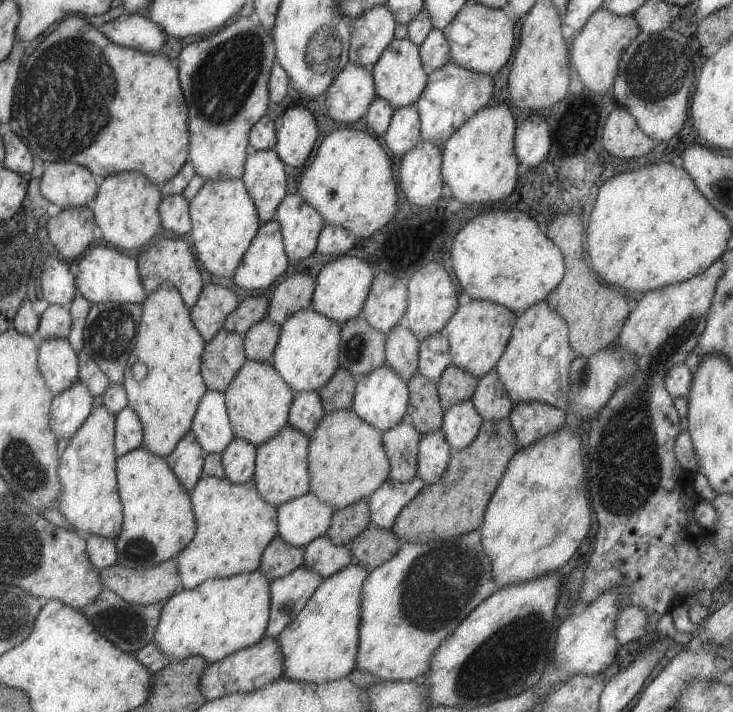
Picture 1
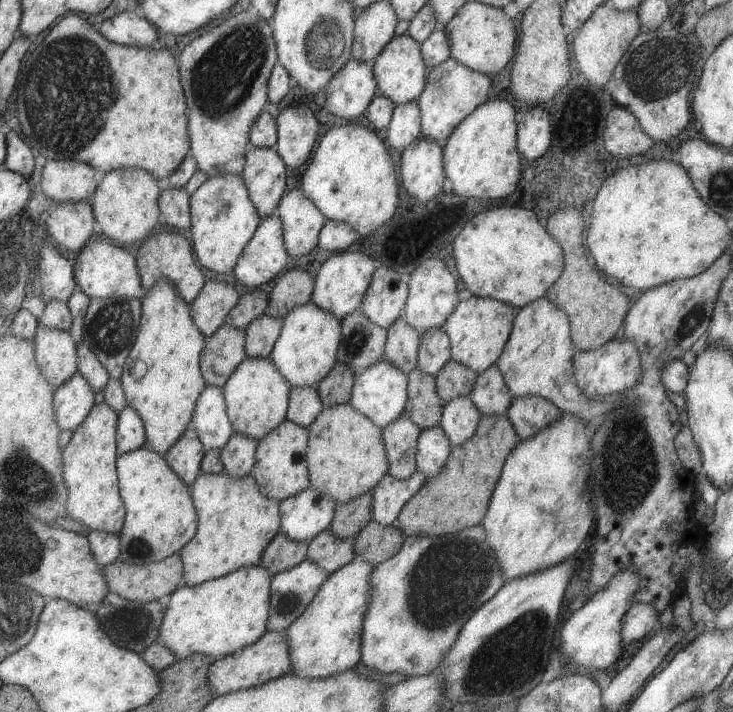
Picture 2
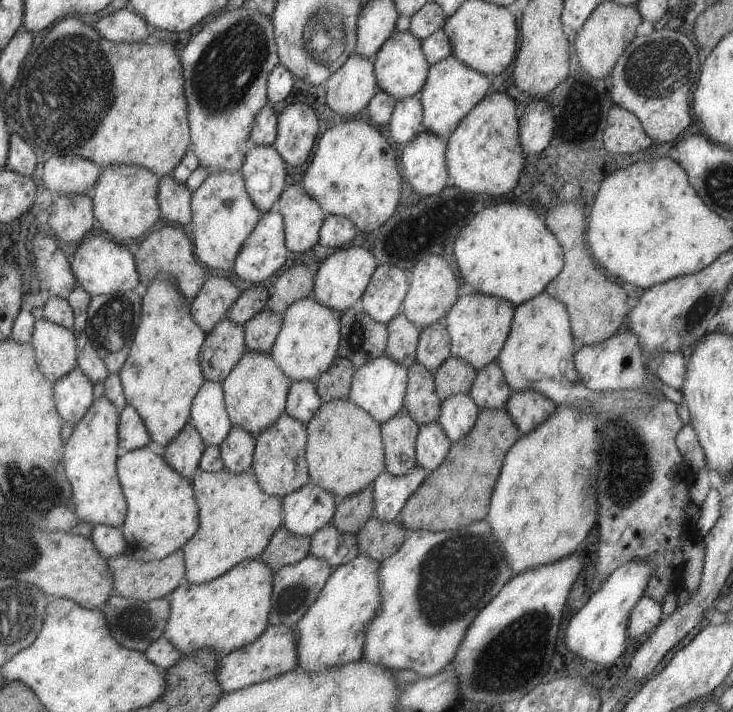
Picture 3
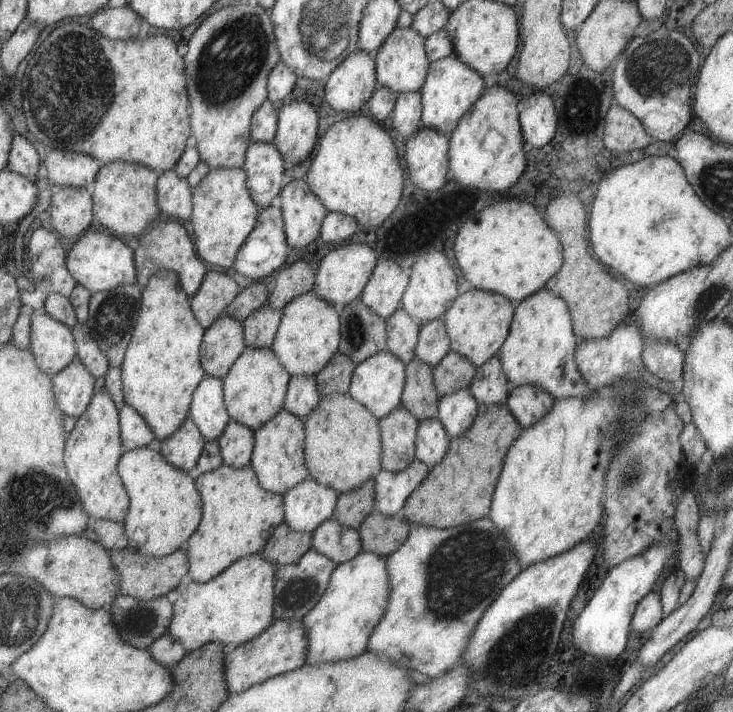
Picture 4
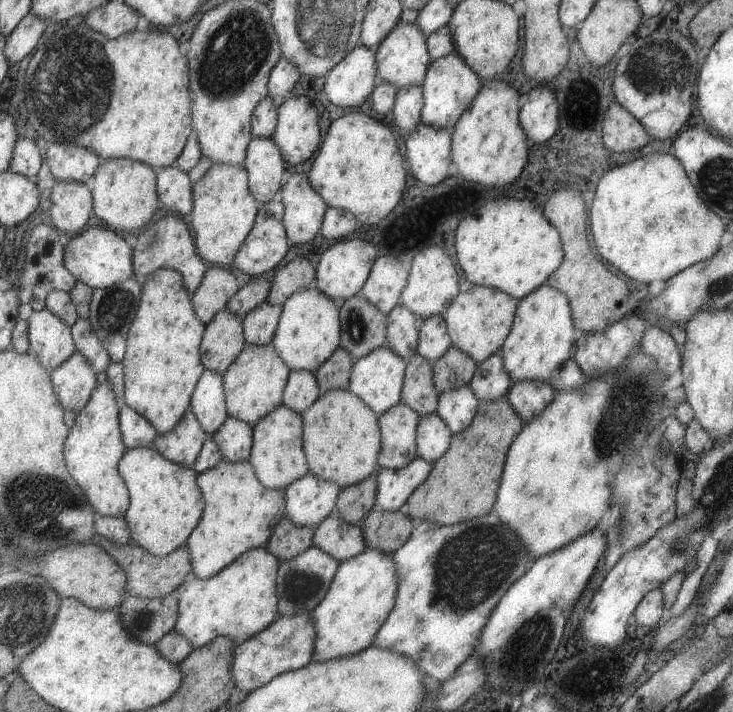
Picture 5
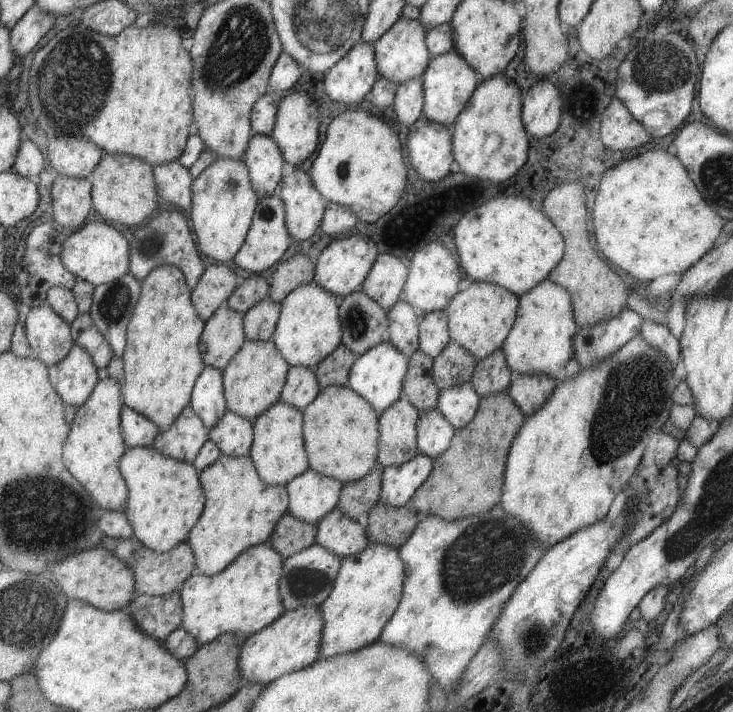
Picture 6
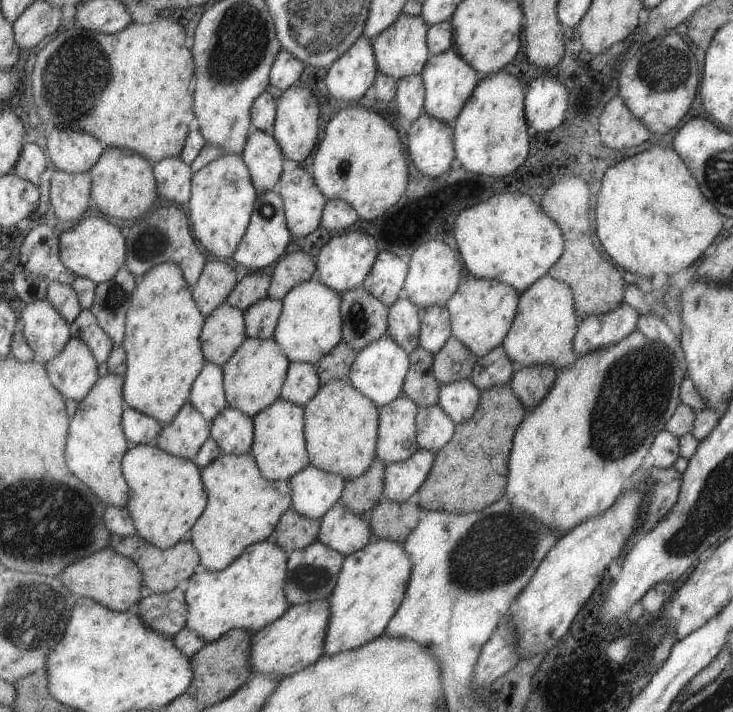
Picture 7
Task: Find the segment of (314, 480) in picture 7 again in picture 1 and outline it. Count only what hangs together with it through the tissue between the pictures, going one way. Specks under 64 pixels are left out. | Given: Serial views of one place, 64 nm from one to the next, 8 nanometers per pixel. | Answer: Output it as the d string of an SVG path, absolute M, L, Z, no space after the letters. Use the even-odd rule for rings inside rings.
M313 492L277 506L277 534L289 546L304 547L329 528L333 508Z

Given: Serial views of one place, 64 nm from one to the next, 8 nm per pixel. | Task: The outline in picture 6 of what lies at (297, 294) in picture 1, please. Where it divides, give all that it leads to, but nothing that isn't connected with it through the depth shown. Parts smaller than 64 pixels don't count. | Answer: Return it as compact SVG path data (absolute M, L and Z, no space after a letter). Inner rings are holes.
M295 254L278 264L271 276L268 298L280 303L289 292L314 280L314 264L303 254Z

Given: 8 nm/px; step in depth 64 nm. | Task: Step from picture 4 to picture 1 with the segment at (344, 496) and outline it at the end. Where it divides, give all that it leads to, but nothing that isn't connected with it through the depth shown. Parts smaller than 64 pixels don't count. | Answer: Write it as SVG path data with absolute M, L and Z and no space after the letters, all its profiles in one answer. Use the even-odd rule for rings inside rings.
M361 498L341 510L334 510L326 535L337 546L348 545L360 532L370 524L368 498Z

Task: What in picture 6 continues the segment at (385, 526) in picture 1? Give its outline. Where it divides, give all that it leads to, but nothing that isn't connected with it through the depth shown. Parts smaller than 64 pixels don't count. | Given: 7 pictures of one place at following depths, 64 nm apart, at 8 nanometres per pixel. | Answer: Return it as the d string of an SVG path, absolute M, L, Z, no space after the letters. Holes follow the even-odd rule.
M418 452L409 462L383 467L379 501L391 506L407 505L415 490L429 476L432 464L433 459Z

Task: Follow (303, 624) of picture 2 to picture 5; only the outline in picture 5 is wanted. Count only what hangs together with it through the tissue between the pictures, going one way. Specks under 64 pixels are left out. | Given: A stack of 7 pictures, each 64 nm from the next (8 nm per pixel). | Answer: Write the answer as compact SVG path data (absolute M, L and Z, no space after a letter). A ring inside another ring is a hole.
M366 547L364 551L339 563L325 598L310 611L315 628L313 658L323 662L341 656L353 656L373 644L381 623L395 604L397 570L391 552Z

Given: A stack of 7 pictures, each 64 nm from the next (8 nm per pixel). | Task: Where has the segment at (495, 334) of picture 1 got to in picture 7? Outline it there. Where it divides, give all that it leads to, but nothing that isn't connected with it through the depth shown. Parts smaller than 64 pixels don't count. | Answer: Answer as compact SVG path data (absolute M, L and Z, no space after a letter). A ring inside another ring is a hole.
M471 275L463 278L444 306L448 310L453 338L457 338L469 352L479 358L502 344L515 316L517 304L518 292L509 284Z

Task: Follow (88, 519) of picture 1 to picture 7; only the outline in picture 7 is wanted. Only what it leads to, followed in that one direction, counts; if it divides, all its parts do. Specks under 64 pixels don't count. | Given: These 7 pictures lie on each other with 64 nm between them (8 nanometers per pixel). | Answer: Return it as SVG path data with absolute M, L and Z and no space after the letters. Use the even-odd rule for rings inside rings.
M111 372L97 378L68 420L68 435L63 451L69 472L85 484L105 507L123 508L129 498L129 487L121 470L122 456L130 445L120 421L121 413L127 406L122 396L123 379L124 376Z

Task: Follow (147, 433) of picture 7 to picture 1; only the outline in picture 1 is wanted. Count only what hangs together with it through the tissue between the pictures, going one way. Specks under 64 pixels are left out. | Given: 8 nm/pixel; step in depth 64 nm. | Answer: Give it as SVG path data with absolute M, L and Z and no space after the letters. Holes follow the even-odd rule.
M125 405L115 415L114 428L113 444L117 457L142 446L142 424L135 411L128 405Z

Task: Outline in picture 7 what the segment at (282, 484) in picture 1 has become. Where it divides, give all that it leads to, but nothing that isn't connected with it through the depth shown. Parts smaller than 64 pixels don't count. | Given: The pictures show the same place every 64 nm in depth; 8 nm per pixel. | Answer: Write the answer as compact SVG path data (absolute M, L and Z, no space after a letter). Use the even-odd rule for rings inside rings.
M277 398L252 418L251 456L265 480L289 480L293 474L310 464L303 434L303 407Z

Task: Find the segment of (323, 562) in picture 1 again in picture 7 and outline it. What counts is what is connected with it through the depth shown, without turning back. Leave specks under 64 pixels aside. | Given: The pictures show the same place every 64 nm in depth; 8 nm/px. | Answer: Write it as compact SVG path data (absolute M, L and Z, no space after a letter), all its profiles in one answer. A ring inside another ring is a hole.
M338 501L320 518L316 540L344 557L361 550L372 536L368 514L353 514Z

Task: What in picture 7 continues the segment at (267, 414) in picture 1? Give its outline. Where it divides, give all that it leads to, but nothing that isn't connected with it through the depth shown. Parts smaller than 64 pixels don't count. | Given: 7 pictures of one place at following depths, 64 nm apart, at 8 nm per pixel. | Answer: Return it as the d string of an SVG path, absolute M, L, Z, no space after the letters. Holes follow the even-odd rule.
M246 337L227 362L220 366L223 371L223 388L227 405L250 417L261 412L280 398L281 386L289 364L281 346L272 338Z

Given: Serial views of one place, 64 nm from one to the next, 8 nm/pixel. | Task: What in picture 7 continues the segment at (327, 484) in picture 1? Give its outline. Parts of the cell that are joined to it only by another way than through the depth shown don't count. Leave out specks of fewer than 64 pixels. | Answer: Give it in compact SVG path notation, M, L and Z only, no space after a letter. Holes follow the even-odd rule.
M331 380L320 385L303 407L303 434L310 464L319 470L339 474L343 479L363 474L369 468L369 462L376 458L377 422L378 407L355 390L348 380Z

